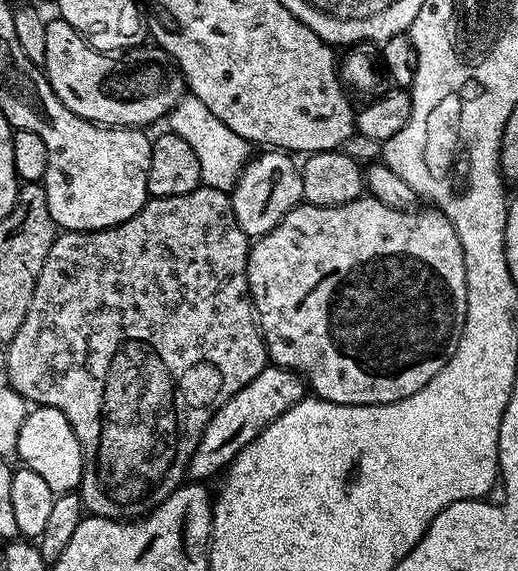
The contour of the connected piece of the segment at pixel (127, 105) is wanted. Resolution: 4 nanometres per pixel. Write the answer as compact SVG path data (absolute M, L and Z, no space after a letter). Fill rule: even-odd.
M59 19L48 21L46 27L46 59L42 66L44 76L48 78L50 87L74 115L95 125L113 127L149 127L156 120L167 118L168 112L186 95L184 76L180 68L173 63L167 51L159 47L137 47L121 52L119 55L104 52L89 45L88 41L70 27L70 23Z

